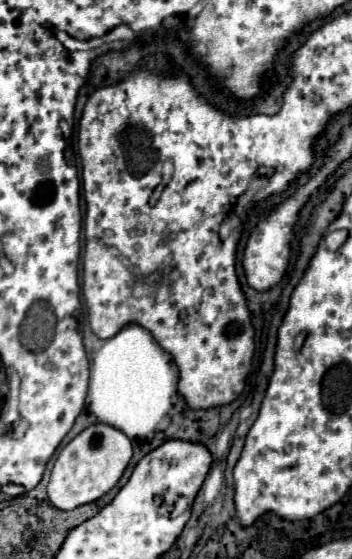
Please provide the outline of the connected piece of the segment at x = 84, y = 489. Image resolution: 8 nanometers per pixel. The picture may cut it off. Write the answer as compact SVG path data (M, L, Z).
M108 424L88 426L58 454L48 482L50 502L60 510L74 510L82 504L96 502L110 488L116 486L130 458L132 452L126 452L124 432L120 432L118 428L108 428Z

